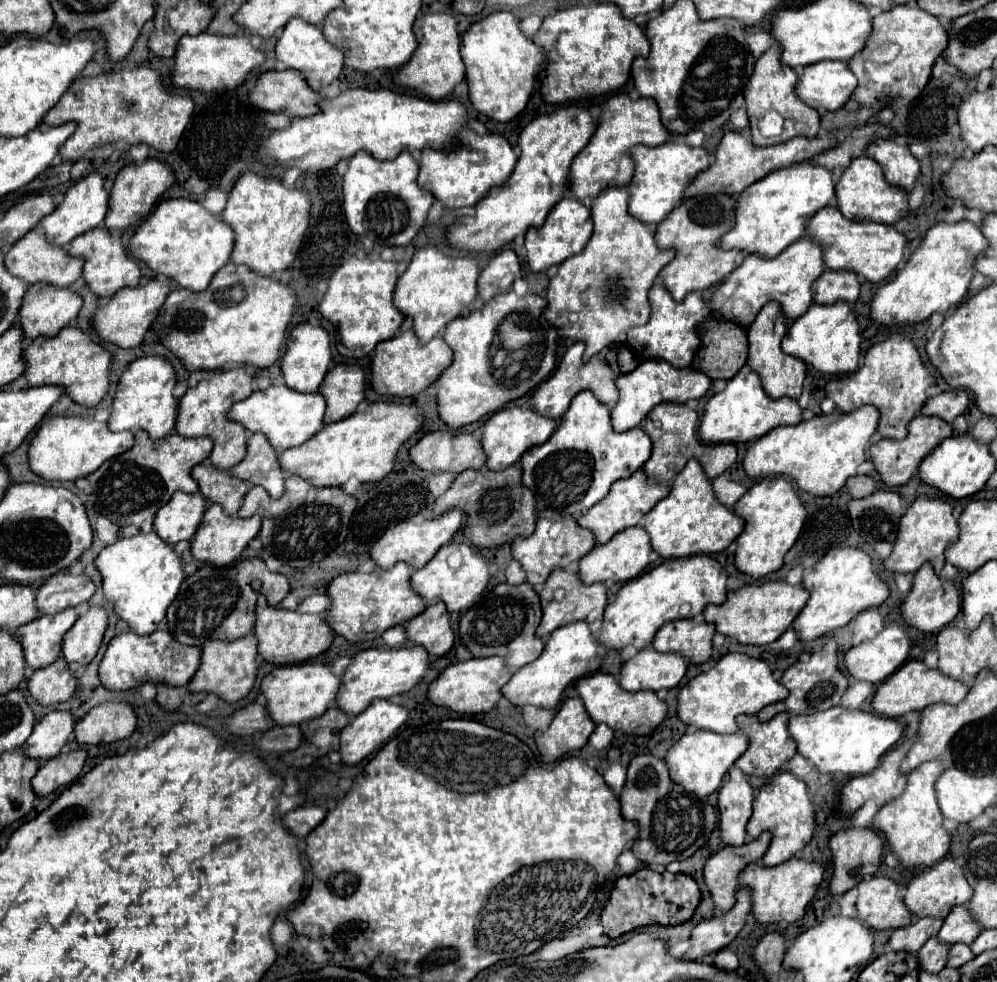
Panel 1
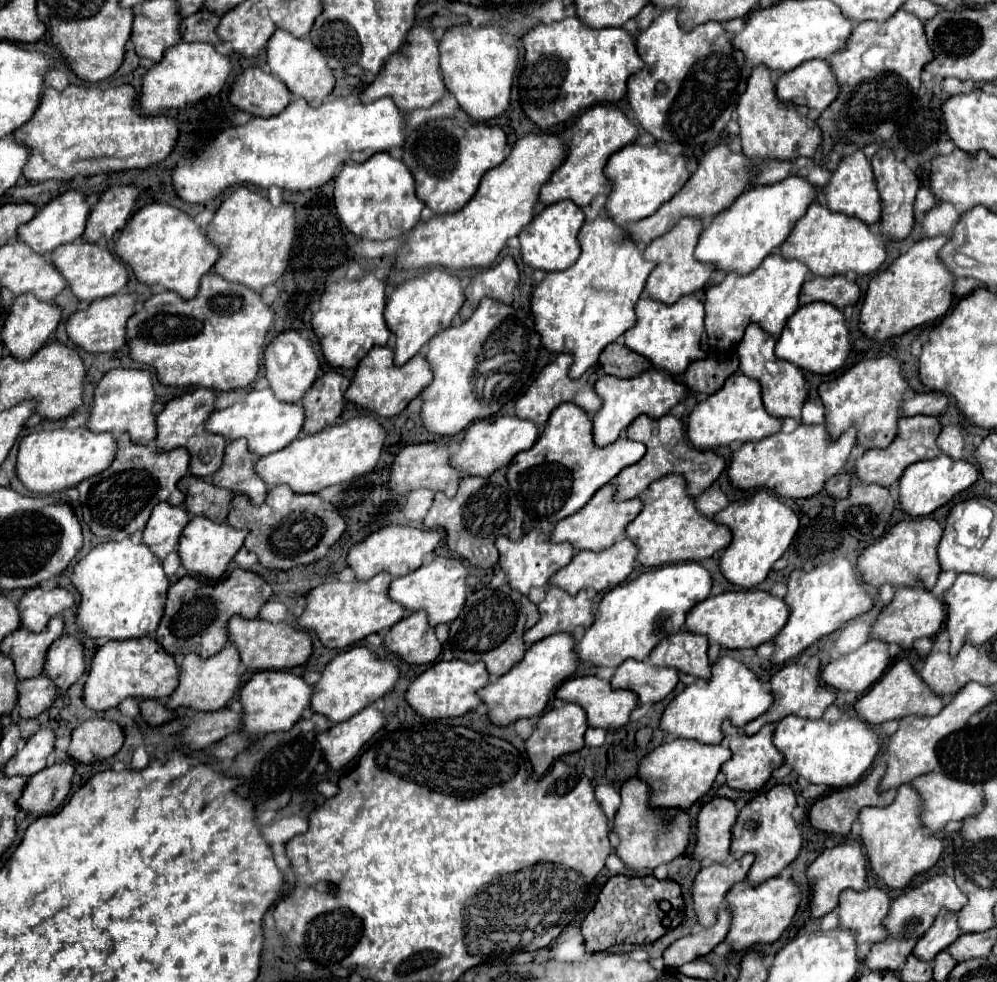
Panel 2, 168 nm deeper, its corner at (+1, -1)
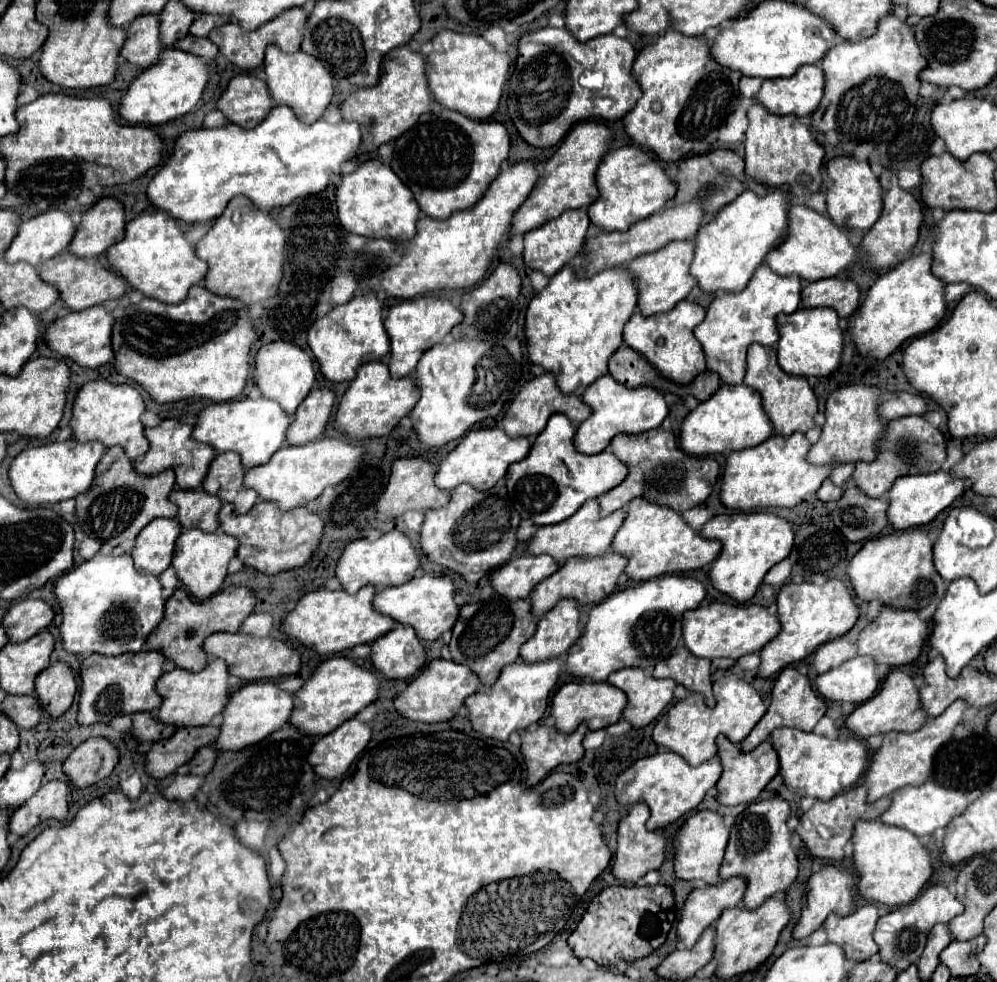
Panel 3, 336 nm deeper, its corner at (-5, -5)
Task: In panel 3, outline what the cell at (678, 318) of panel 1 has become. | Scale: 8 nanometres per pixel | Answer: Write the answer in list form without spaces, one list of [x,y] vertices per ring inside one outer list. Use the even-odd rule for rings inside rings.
[[[680,301],[672,311],[668,313],[656,313],[650,317],[642,317],[640,313],[634,313],[630,321],[624,327],[624,343],[644,355],[662,375],[674,383],[686,385],[692,383],[696,375],[706,371],[706,355],[702,351],[702,345],[694,337],[694,327],[702,323],[706,315],[706,309],[698,303]]]

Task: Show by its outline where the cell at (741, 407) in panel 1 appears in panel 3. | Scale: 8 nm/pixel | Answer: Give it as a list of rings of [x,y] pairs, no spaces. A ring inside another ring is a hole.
[[[722,385],[716,395],[690,411],[682,423],[680,447],[690,455],[714,455],[724,451],[738,451],[756,447],[774,433],[774,427],[762,407],[758,391],[748,385]]]

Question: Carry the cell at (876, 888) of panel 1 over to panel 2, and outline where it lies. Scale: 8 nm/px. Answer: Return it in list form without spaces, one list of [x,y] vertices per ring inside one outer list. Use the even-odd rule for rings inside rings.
[[[878,887],[866,891],[842,891],[838,903],[838,929],[852,931],[858,943],[884,941],[888,931],[882,927],[882,919],[888,913],[888,907],[890,899]]]

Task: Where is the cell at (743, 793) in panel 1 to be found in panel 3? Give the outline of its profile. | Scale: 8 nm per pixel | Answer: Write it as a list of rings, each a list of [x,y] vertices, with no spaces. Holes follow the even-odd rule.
[[[702,809],[692,815],[676,837],[676,855],[674,855],[674,871],[678,879],[686,881],[702,881],[702,885],[716,885],[720,881],[720,863],[728,845],[730,829],[724,825],[724,817],[720,813]]]

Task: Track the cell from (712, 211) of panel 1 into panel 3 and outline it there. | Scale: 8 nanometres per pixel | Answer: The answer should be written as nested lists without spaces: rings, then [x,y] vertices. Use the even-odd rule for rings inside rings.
[[[672,241],[666,247],[640,255],[638,259],[628,263],[628,269],[638,275],[638,307],[642,315],[656,315],[664,311],[672,311],[676,303],[688,297],[688,293],[698,285],[698,281],[690,275],[690,263],[694,257],[694,243],[692,241]]]

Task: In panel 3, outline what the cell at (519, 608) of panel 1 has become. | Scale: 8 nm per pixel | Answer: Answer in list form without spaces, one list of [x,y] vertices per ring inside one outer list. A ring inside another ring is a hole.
[[[498,597],[492,601],[474,601],[466,603],[460,609],[460,617],[452,629],[450,653],[452,661],[468,665],[480,679],[484,687],[496,683],[502,667],[514,663],[520,657],[520,647],[536,633],[538,619],[532,613],[532,605],[526,599],[508,601]]]

